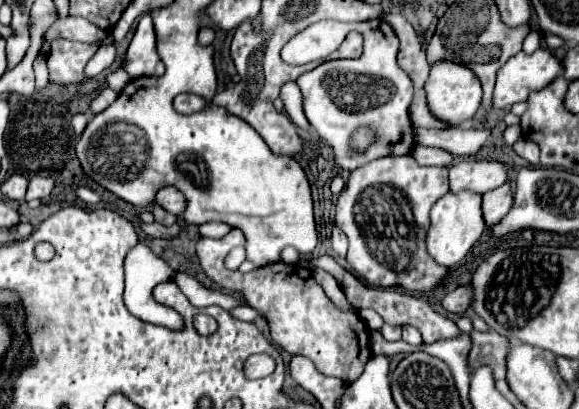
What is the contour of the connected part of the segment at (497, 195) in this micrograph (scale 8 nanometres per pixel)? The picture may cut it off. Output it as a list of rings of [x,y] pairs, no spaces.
[[[507,183],[497,187],[497,189],[493,189],[493,191],[487,191],[483,195],[483,203],[481,203],[485,223],[489,227],[497,225],[507,215],[511,205],[513,205],[513,195],[511,195],[511,189],[509,189]]]

